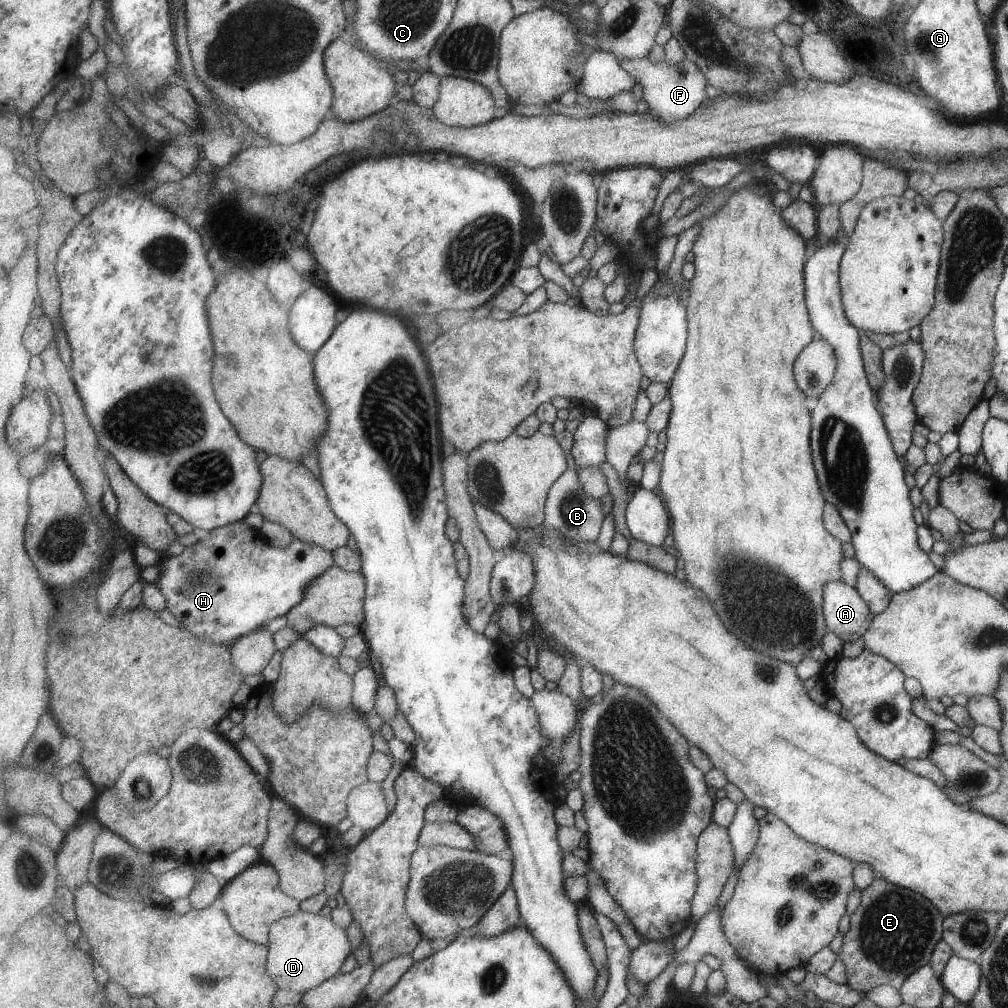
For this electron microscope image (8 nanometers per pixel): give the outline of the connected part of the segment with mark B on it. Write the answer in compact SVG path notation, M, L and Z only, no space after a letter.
M573 464L573 468L569 468L568 472L552 487L547 504L545 504L545 520L543 520L545 528L557 530L574 545L595 543L601 534L601 526L606 517L601 500L595 500L585 494L585 490L579 482L579 476L580 474Z

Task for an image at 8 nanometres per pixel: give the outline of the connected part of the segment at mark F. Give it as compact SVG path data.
M646 57L639 60L623 60L620 66L635 78L635 84L640 84L643 88L642 96L647 109L653 112L657 120L663 120L663 122L687 120L707 99L707 92L705 92L708 84L707 76L691 60L686 59L679 64L668 64L665 60L655 63Z

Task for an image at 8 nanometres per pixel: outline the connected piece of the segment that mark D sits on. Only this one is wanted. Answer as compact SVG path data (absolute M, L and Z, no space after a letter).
M302 909L297 914L277 920L270 932L266 968L278 989L307 993L337 976L344 960L353 952L346 929L339 926L330 915L325 917Z

